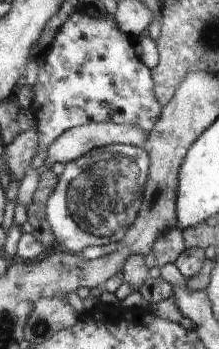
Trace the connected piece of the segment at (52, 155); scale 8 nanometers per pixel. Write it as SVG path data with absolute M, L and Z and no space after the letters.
M95 122L69 129L49 145L44 165L70 163L94 148L110 144L143 145L148 133L133 125Z

